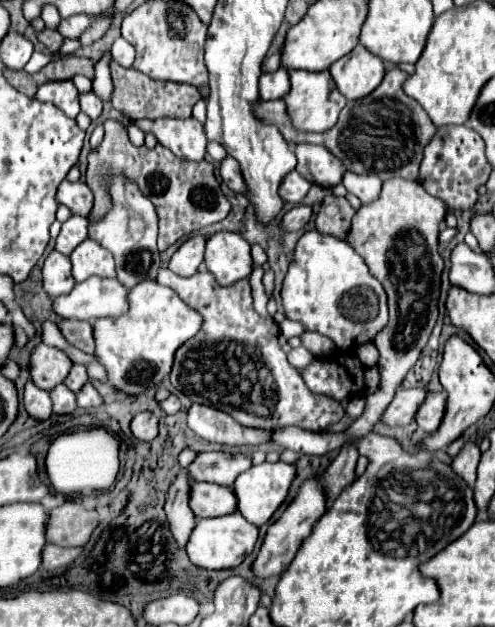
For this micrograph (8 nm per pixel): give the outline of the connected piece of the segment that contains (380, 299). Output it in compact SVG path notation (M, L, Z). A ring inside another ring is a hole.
M317 229L303 233L299 239L283 281L281 297L287 319L301 321L307 331L329 337L341 351L353 351L373 341L383 325L387 325L387 295L369 273L363 257L345 241L323 235Z

